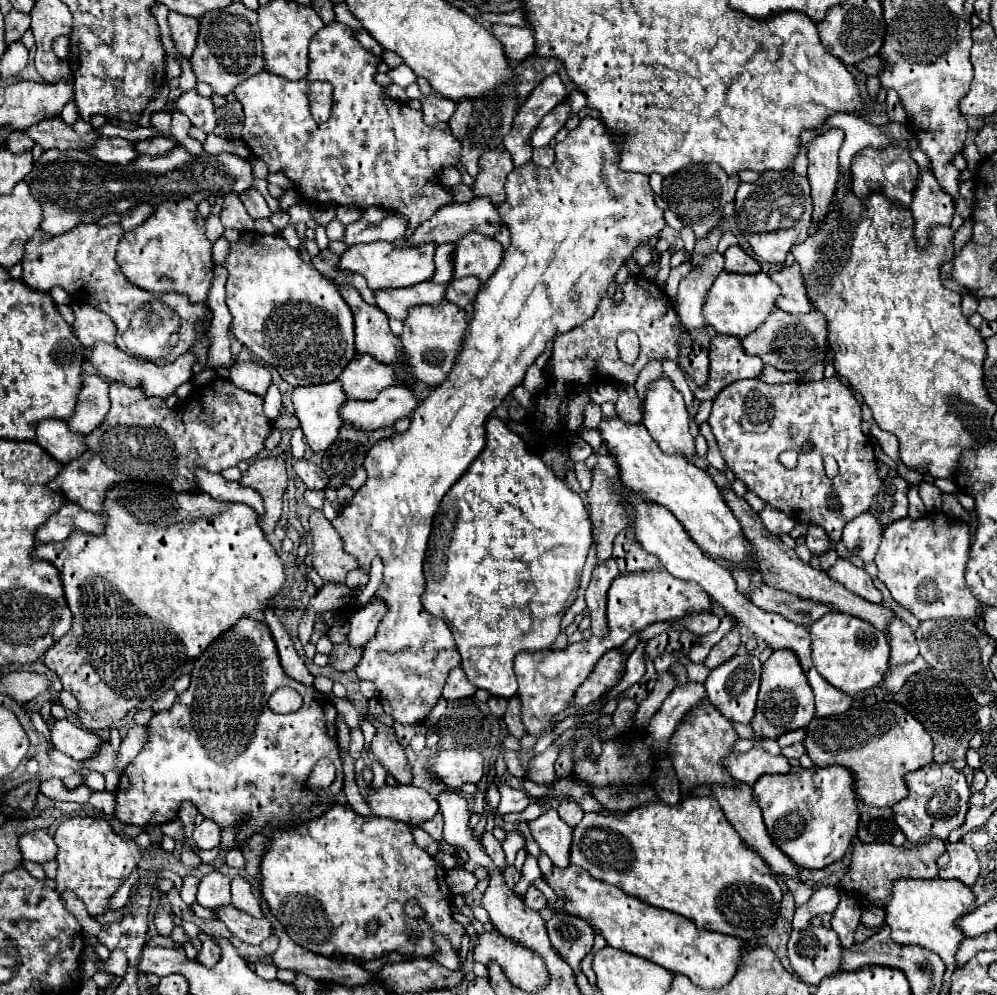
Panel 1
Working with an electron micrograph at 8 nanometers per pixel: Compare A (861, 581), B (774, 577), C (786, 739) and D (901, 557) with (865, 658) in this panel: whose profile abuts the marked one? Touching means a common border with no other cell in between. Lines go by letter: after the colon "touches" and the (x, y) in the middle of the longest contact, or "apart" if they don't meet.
A: apart
B: touches (861, 618)
C: apart
D: apart

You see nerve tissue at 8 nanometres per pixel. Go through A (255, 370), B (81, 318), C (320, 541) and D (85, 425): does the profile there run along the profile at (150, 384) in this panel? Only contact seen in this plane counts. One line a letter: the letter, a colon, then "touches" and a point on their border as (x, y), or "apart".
A: apart
B: touches (100, 341)
C: apart
D: touches (104, 377)

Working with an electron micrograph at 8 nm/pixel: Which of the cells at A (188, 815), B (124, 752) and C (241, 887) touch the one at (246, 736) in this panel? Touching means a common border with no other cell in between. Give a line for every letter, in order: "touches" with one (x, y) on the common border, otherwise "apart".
A: touches (190, 802)
B: touches (138, 751)
C: apart

